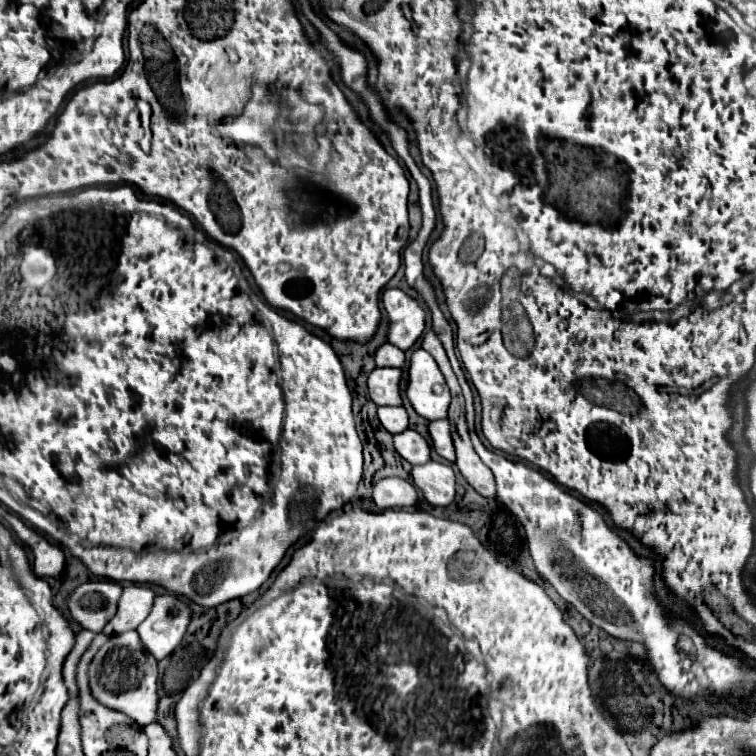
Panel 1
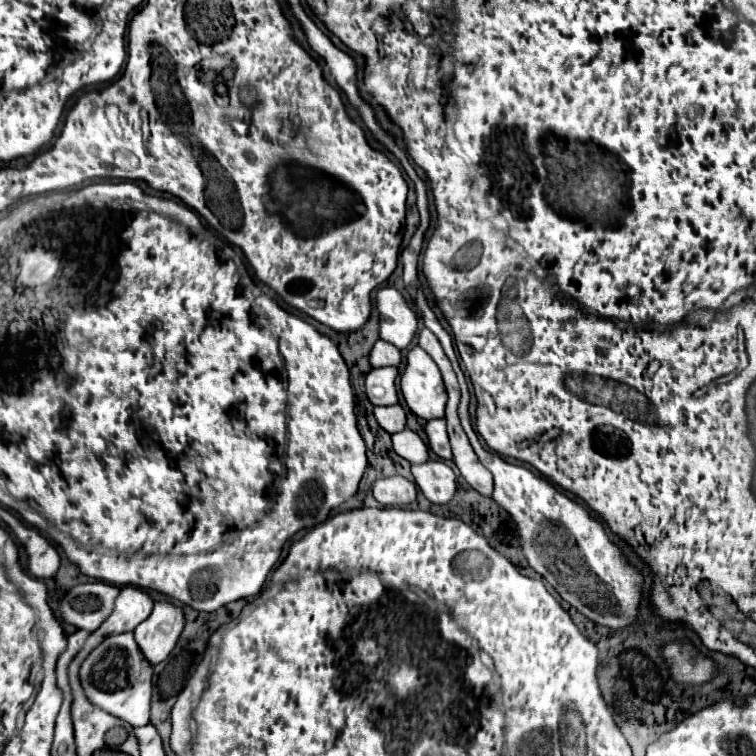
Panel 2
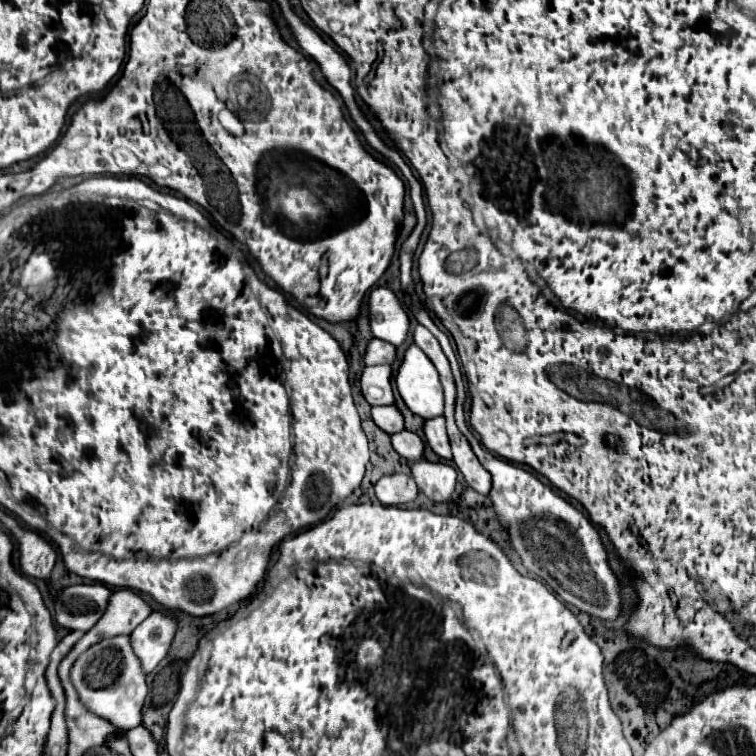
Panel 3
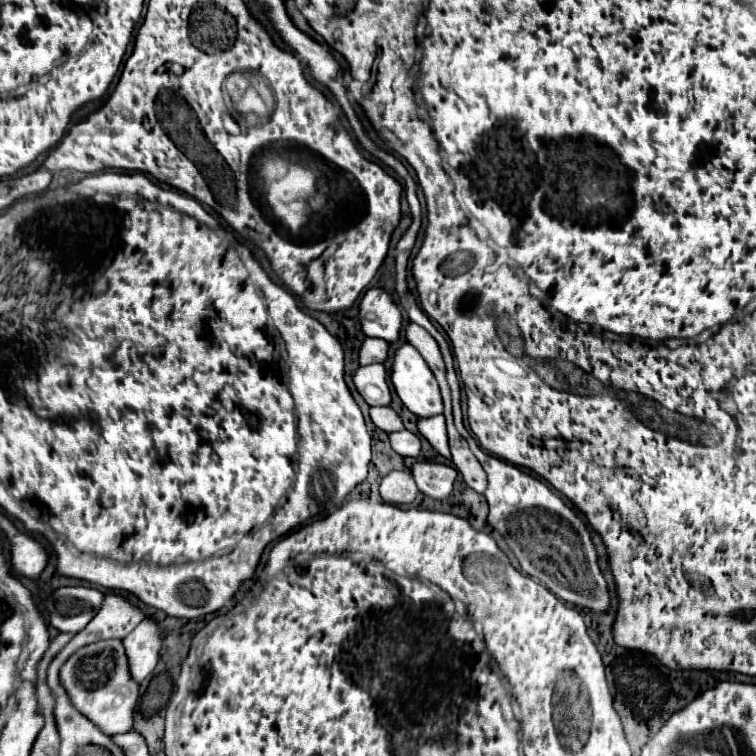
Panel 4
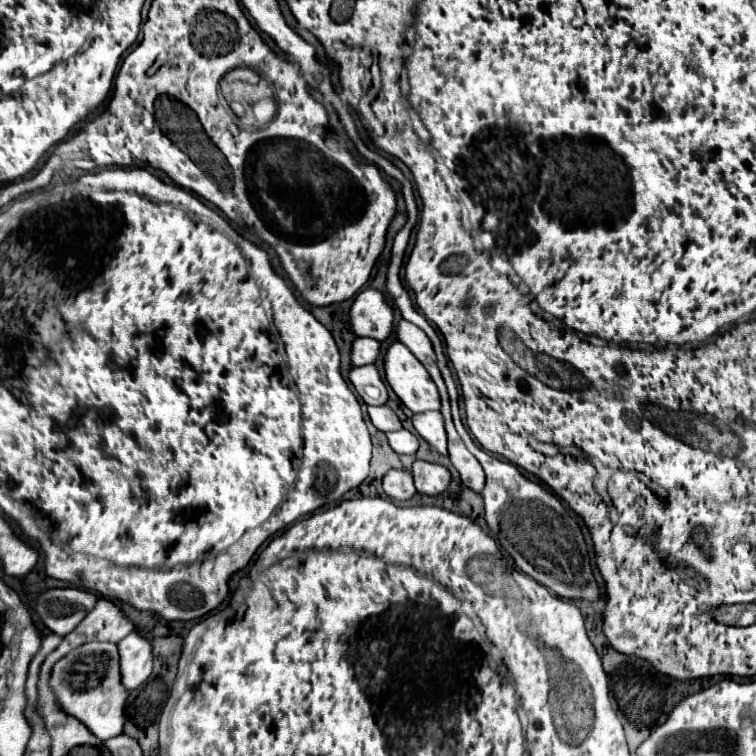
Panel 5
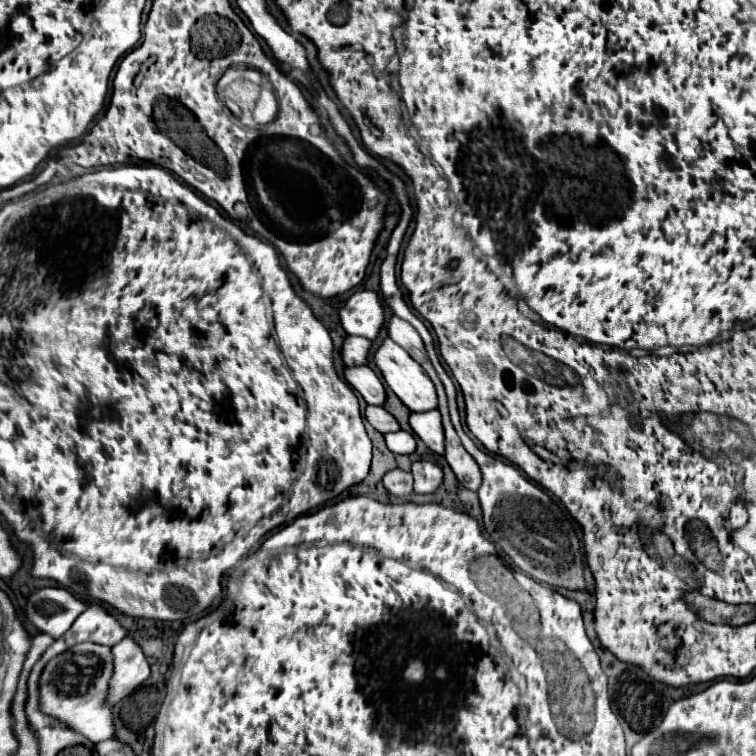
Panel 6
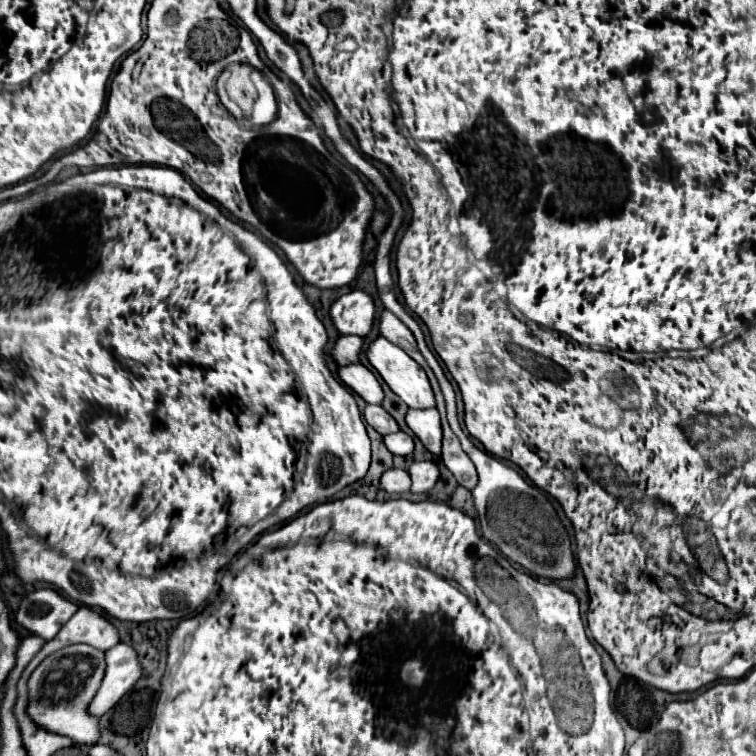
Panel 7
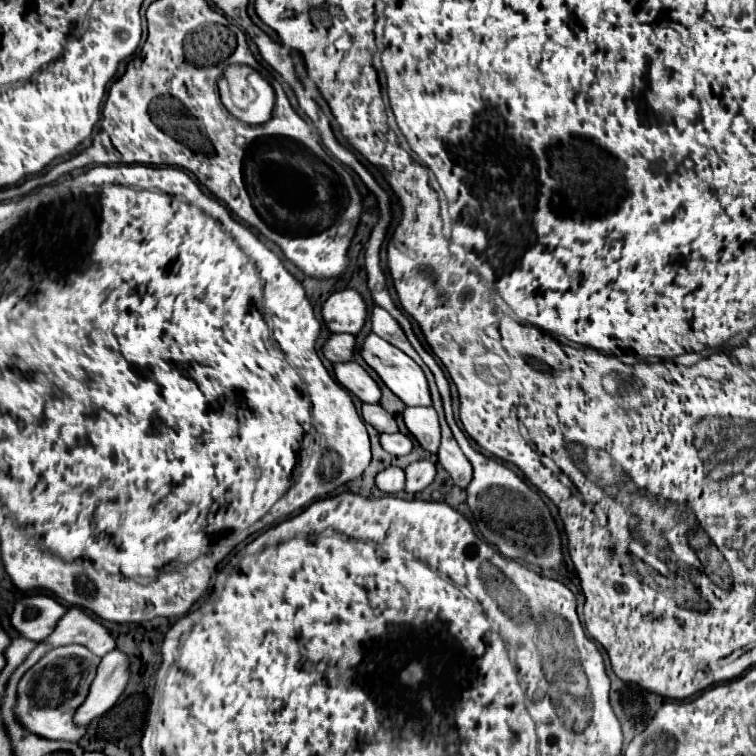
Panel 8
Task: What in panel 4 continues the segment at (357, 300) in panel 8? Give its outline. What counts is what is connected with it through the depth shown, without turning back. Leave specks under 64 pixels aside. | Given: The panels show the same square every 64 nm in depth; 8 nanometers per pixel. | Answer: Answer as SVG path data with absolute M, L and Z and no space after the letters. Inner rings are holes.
M370 288L364 292L358 304L360 328L366 336L396 342L400 338L402 314L392 296L382 288Z

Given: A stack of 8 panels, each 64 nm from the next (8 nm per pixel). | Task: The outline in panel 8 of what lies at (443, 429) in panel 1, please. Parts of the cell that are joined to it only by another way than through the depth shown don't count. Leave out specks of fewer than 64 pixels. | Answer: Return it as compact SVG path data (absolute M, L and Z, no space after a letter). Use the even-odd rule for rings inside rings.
M414 406L414 408L406 408L402 416L406 428L420 442L420 446L428 452L438 452L440 424L436 410L432 406Z

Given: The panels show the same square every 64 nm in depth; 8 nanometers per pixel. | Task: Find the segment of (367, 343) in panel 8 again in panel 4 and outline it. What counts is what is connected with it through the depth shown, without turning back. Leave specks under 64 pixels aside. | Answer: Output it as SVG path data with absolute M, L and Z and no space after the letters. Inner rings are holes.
M400 344L394 352L390 380L398 398L416 416L442 414L442 398L434 374L410 344Z

